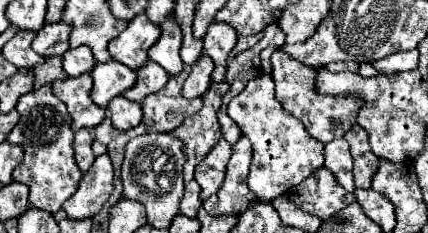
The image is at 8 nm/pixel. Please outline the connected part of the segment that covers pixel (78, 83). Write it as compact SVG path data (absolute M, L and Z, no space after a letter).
M88 73L52 83L54 95L58 99L62 99L68 107L74 131L78 131L82 127L94 129L106 117L106 109L98 107L90 99L90 89L92 89L92 77Z

